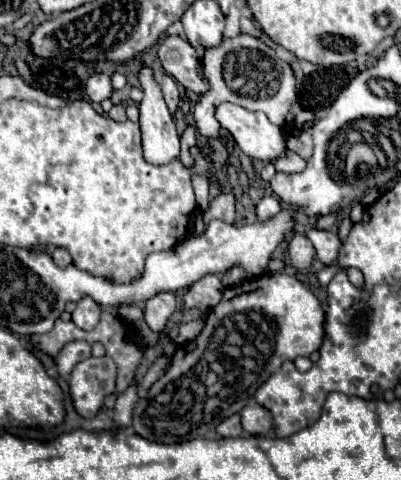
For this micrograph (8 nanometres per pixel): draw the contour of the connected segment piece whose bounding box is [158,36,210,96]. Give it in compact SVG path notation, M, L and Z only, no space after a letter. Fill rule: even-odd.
M166 36L160 42L158 58L166 74L174 76L184 88L190 88L198 96L208 92L208 80L202 72L202 58L182 36Z

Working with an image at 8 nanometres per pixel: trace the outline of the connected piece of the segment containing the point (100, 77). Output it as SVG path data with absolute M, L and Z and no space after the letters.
M92 74L86 80L84 90L86 90L86 94L88 94L88 98L92 102L102 102L104 98L110 98L110 94L112 94L110 76L106 76L106 74Z

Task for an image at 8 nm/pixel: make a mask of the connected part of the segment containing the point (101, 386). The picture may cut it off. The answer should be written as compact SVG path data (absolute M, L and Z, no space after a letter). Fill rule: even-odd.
M108 358L82 360L70 374L70 398L82 418L94 418L102 408L104 396L114 392L116 364Z

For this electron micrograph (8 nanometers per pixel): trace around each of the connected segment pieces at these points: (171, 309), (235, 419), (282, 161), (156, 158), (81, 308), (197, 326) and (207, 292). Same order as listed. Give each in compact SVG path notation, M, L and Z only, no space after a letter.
M160 292L144 304L144 320L154 332L162 332L176 312L176 296L172 292Z
M234 414L226 420L222 420L222 424L218 424L216 432L220 436L242 436L244 430L242 430L242 424L240 424L240 414Z
M286 150L286 156L280 156L280 158L273 163L278 172L288 172L288 174L292 174L292 172L302 172L304 166L306 166L306 162L304 162L298 154L294 154L294 152L290 152L290 150Z
M142 64L138 70L138 82L144 92L144 98L140 102L140 128L142 128L142 146L144 146L144 158L150 164L168 164L180 154L180 136L176 130L176 122L166 108L166 102L160 92L160 84L154 78L154 72L150 66Z
M84 296L72 312L72 322L82 330L92 330L100 322L100 306L90 296Z
M198 318L198 320L192 320L192 322L180 324L176 342L178 342L178 344L184 344L184 342L188 342L188 340L194 340L194 338L202 332L202 326L204 326L204 322L202 322L200 318Z
M208 274L188 288L188 292L184 296L186 308L196 308L196 310L208 312L220 302L222 290L224 290L222 278L218 274Z

